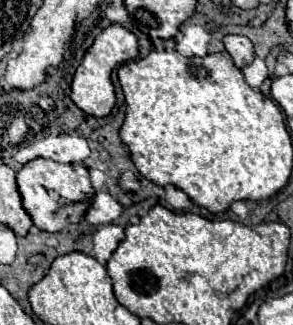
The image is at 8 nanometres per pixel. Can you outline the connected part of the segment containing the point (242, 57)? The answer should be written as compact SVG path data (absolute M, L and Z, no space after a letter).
M226 35L224 37L224 47L230 53L234 65L238 69L244 69L254 61L254 45L248 37L242 35Z

